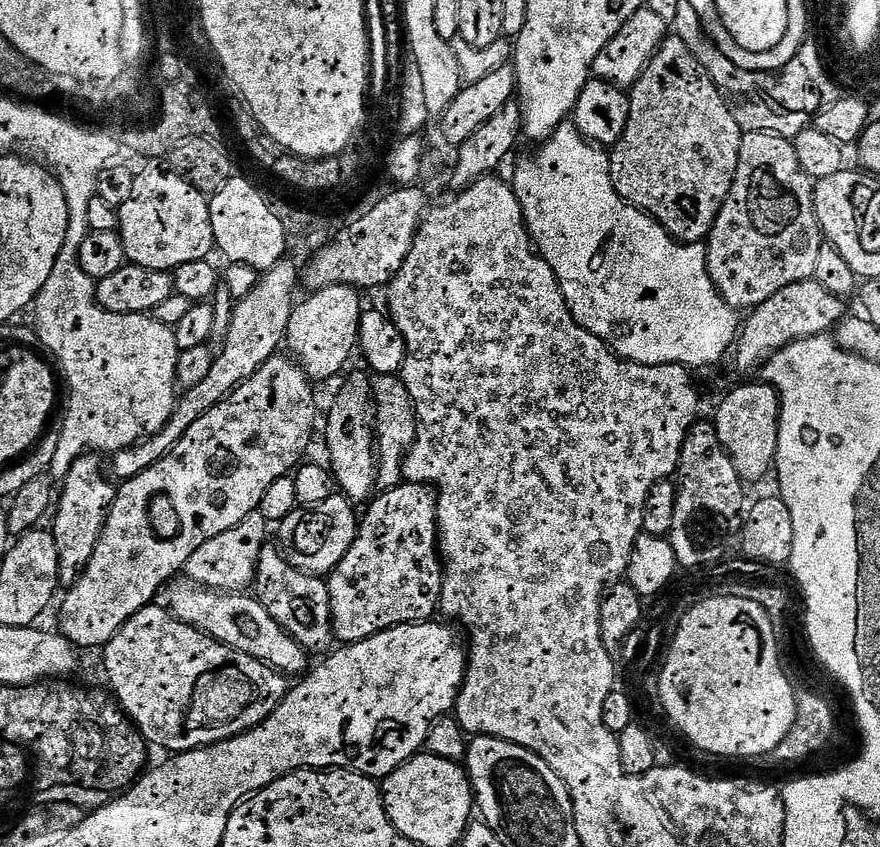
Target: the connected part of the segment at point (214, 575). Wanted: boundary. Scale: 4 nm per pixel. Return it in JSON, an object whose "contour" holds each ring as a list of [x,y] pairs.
{"contour":[[[259,510],[251,512],[238,526],[226,530],[226,534],[218,534],[218,538],[210,538],[210,542],[202,542],[202,546],[190,554],[186,573],[196,580],[197,585],[220,592],[232,593],[247,589],[258,566],[259,552],[269,539],[268,528],[270,522]]]}

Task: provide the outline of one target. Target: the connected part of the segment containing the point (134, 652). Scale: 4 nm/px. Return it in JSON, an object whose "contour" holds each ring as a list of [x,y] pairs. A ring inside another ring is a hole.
{"contour":[[[149,606],[138,610],[124,625],[122,630],[109,644],[104,645],[102,655],[104,655],[104,668],[108,671],[108,680],[112,683],[112,688],[116,691],[115,699],[119,707],[123,709],[129,720],[139,728],[149,745],[157,744],[160,748],[165,748],[168,754],[179,754],[189,752],[195,748],[209,748],[211,744],[217,744],[223,740],[229,740],[235,736],[241,736],[243,732],[248,732],[252,728],[257,728],[270,714],[288,696],[289,691],[283,689],[279,694],[271,696],[270,700],[264,694],[261,681],[253,674],[257,667],[257,660],[254,657],[248,657],[230,645],[215,640],[214,637],[200,632],[194,628],[191,623],[183,624],[183,619],[177,618],[167,609],[160,609],[155,606]],[[224,664],[240,668],[242,672],[252,674],[248,677],[250,690],[254,690],[254,696],[242,706],[238,716],[230,720],[208,720],[208,722],[199,722],[200,703],[202,700],[203,680],[205,675],[214,670],[215,667],[223,667]],[[262,707],[261,713],[252,719],[252,714],[256,713],[258,708]]]}

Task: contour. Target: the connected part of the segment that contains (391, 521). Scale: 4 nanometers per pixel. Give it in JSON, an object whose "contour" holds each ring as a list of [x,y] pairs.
{"contour":[[[401,482],[387,489],[371,501],[369,510],[362,516],[356,540],[342,558],[335,572],[327,577],[332,605],[332,629],[340,642],[365,640],[379,632],[396,628],[399,624],[418,624],[433,619],[440,607],[444,585],[444,570],[438,555],[438,500],[431,496],[423,484]]]}

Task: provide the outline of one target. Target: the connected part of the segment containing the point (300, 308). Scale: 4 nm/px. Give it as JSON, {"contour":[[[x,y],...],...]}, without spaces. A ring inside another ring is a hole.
{"contour":[[[330,284],[326,288],[315,289],[311,294],[313,296],[309,300],[301,299],[293,307],[286,344],[297,352],[295,355],[309,377],[319,381],[338,375],[344,363],[351,358],[352,351],[357,351],[362,315],[361,293],[351,284]]]}

